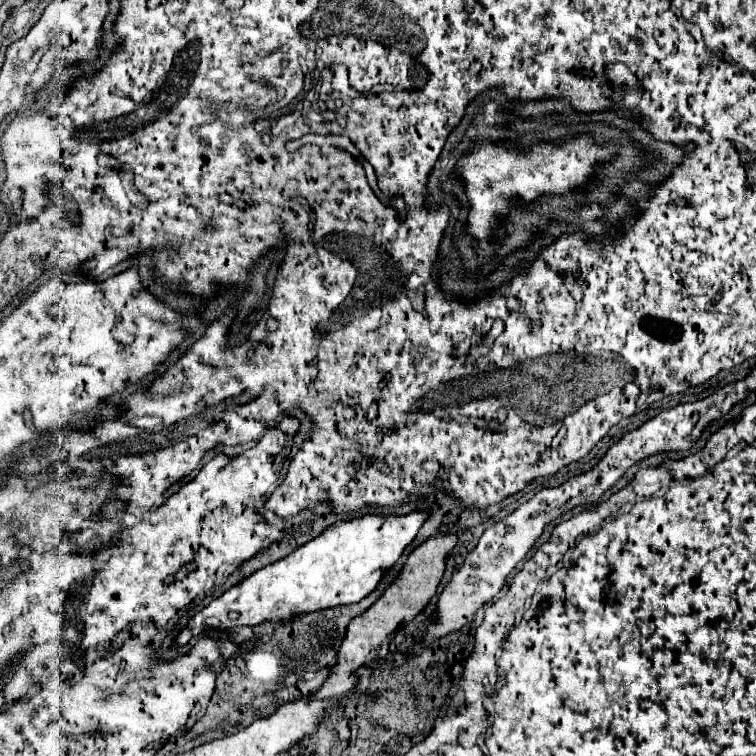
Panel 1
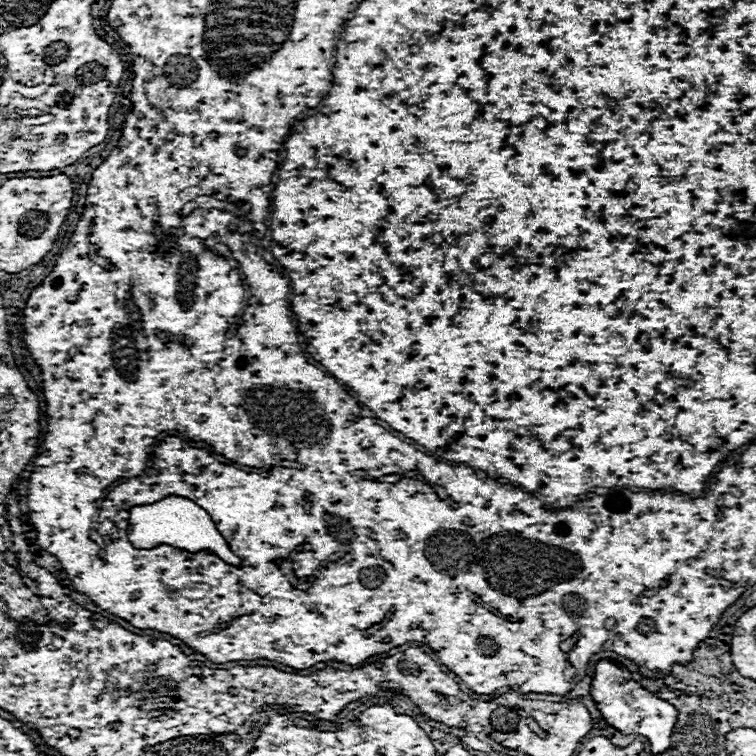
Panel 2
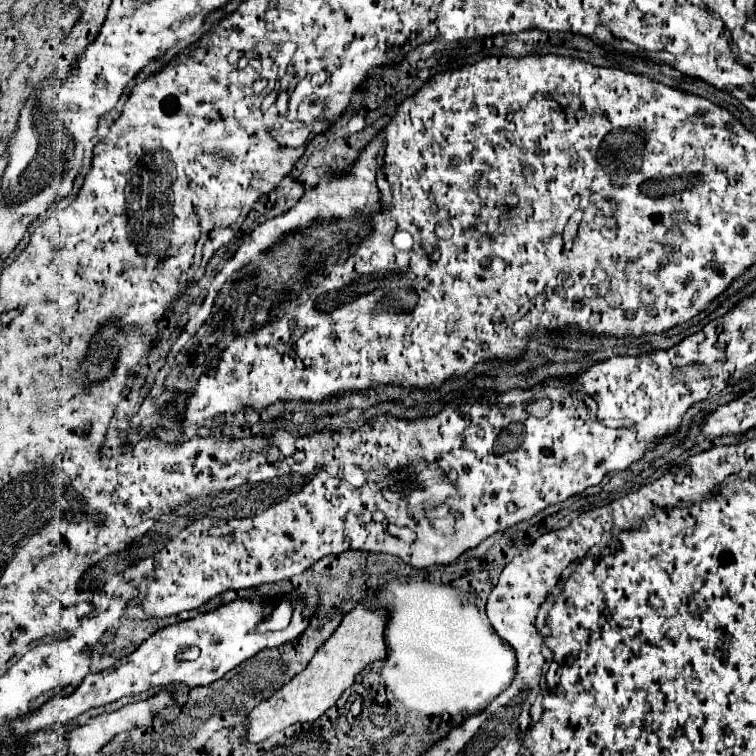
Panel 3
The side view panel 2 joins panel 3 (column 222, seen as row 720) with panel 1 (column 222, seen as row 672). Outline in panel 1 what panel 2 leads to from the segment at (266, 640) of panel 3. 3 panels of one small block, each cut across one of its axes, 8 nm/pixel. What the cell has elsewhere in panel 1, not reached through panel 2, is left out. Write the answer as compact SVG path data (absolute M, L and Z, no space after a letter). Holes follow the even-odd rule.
M424 512L388 518L368 514L330 526L318 538L300 546L290 556L260 568L240 584L226 590L220 598L212 600L194 618L190 618L188 628L181 630L173 647L189 642L193 636L190 626L230 630L236 626L258 626L264 622L286 624L310 612L360 602L378 586L386 570L400 558L402 550L414 540L424 520Z

